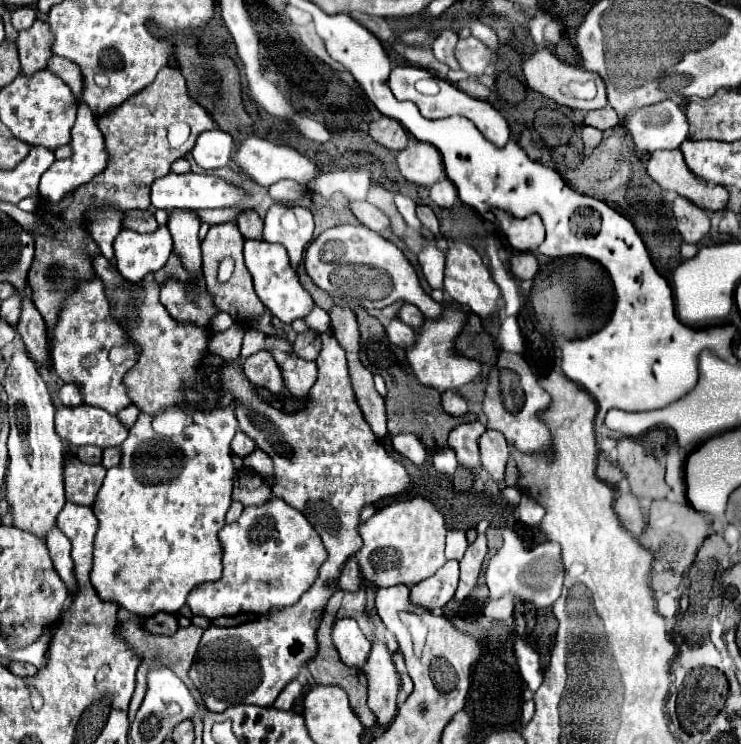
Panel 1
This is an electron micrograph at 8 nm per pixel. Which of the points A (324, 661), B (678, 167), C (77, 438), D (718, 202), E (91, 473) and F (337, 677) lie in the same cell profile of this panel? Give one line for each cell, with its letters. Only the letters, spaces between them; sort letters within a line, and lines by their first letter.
A F
B D
C
E

